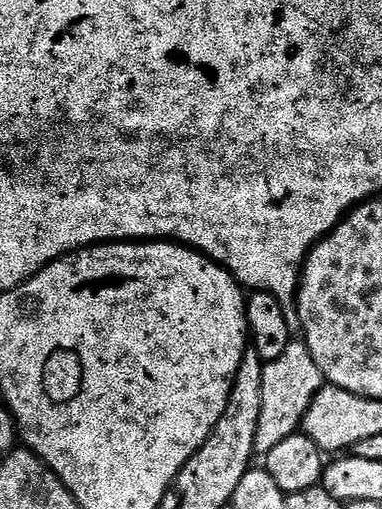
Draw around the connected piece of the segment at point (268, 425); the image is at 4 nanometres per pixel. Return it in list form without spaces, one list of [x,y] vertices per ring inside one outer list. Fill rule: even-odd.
[[[292,343],[281,351],[275,361],[268,361],[263,367],[263,390],[261,391],[261,423],[257,423],[256,454],[266,455],[289,435],[300,432],[303,416],[325,382],[313,355],[309,355],[306,343]]]

